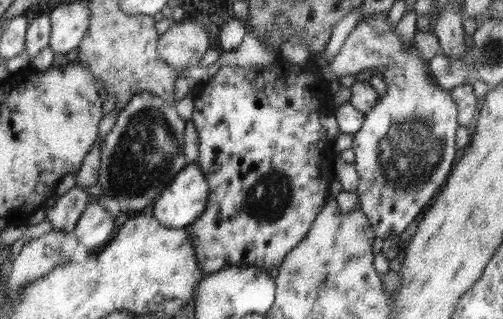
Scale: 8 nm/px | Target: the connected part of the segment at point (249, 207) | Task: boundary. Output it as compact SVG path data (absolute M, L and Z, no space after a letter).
M280 53L273 63L262 66L266 66L266 69L254 70L252 77L250 77L250 70L247 68L234 68L232 65L220 66L216 74L204 85L200 97L194 99L195 108L191 120L196 126L199 139L199 157L196 163L200 164L204 173L207 173L207 179L211 183L211 197L207 210L204 211L200 219L196 219L192 225L185 228L189 231L191 239L195 240L195 255L198 255L198 262L207 275L217 273L228 267L252 266L260 270L271 271L272 266L280 266L288 252L296 247L310 231L312 222L320 215L320 211L323 211L328 201L331 184L336 180L335 161L339 155L335 153L326 130L320 124L320 113L329 113L328 111L332 109L329 106L329 99L332 99L330 82L316 73L310 73L306 69L306 64L288 62Z

